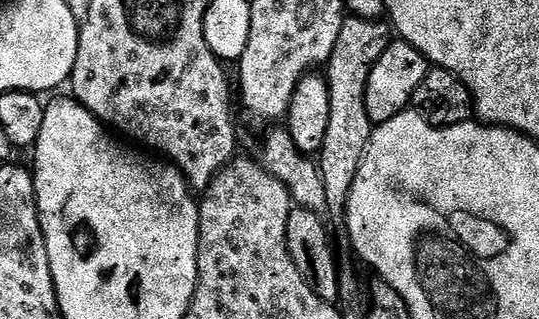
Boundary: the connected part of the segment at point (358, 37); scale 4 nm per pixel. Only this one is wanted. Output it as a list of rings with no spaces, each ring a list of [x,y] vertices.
[[[344,18],[337,45],[333,45],[333,53],[325,64],[325,78],[329,85],[329,130],[325,132],[325,145],[317,156],[317,166],[319,176],[325,181],[326,214],[331,215],[335,223],[344,222],[349,193],[371,140],[373,124],[365,109],[365,85],[373,65],[381,61],[381,53],[385,53],[392,41],[393,31],[386,22]]]

